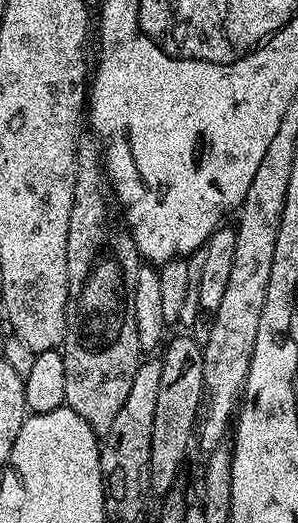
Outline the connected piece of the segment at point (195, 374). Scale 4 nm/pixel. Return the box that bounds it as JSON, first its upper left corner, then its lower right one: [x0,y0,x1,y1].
[149,334,205,497]

